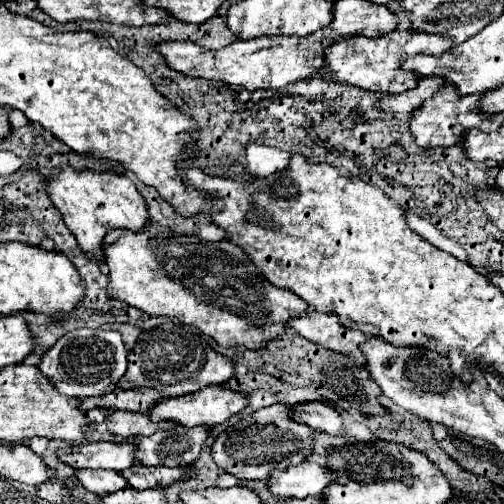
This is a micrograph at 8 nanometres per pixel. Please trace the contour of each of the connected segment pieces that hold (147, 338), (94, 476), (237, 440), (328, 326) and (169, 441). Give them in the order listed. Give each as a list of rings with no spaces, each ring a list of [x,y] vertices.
[[[167,320],[159,326],[143,330],[127,360],[129,368],[119,386],[129,388],[133,384],[137,388],[153,388],[165,398],[191,394],[213,384],[225,384],[235,370],[233,360],[215,352],[203,338],[185,336],[185,324],[179,320]]]
[[[77,470],[77,478],[87,490],[99,496],[107,496],[111,492],[127,488],[127,480],[119,472],[111,470]]]
[[[273,404],[241,418],[225,432],[217,436],[211,448],[211,456],[219,468],[225,472],[247,478],[247,480],[267,480],[275,468],[299,466],[313,454],[313,432],[305,424],[299,424],[291,416],[291,408],[285,404]]]
[[[309,308],[305,316],[291,318],[289,326],[297,330],[303,338],[329,350],[345,352],[355,358],[355,362],[363,364],[363,354],[359,352],[359,346],[367,340],[367,336],[361,330],[343,328],[343,324],[339,324],[339,316],[315,312],[313,308]]]
[[[175,426],[149,438],[137,438],[135,456],[143,466],[189,466],[199,458],[207,436],[205,426]]]

